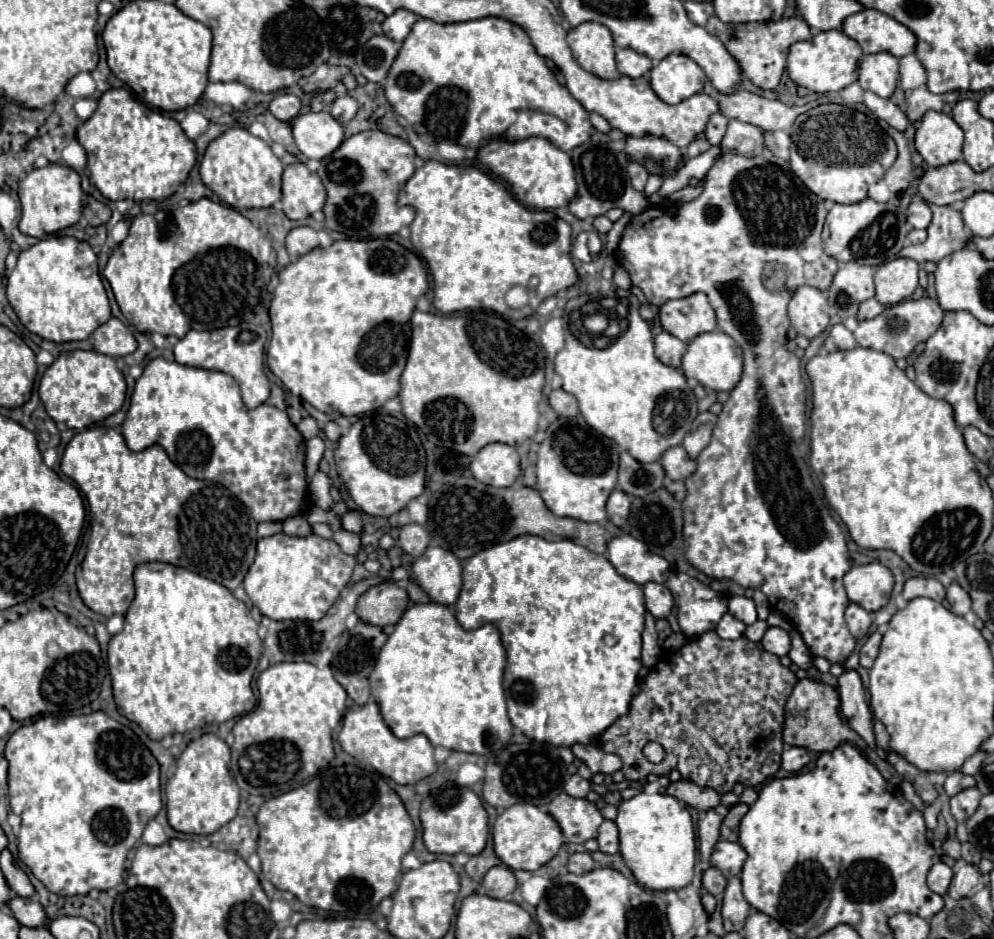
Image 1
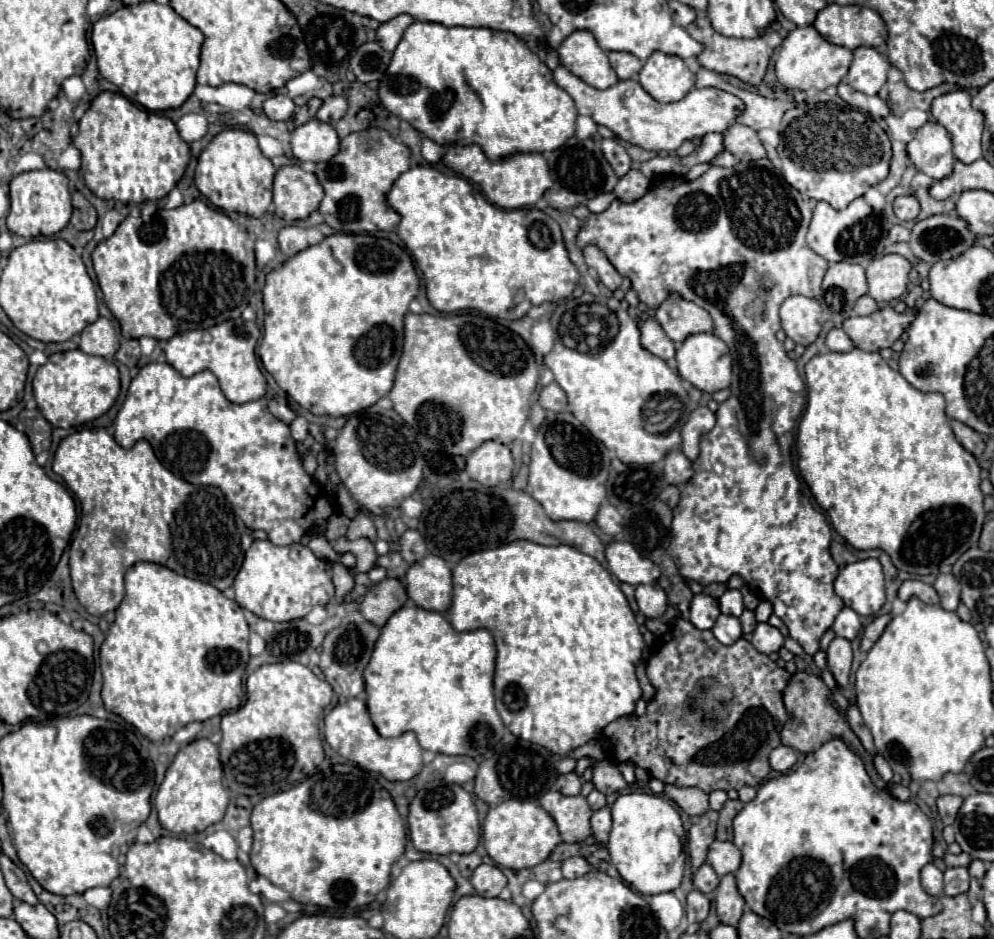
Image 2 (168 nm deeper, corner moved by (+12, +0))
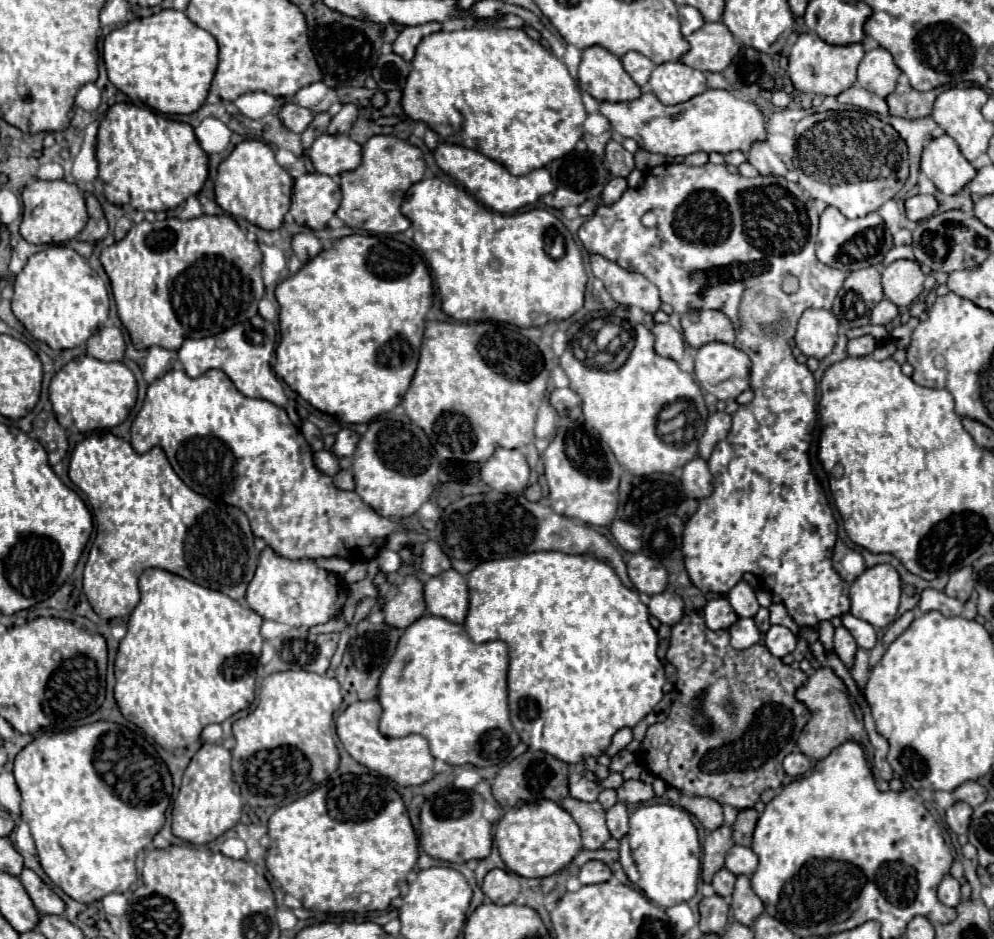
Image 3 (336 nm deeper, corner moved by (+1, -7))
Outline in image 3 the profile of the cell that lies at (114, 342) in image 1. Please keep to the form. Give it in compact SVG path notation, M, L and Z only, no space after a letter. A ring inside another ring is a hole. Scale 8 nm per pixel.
M106 326L106 328L98 330L98 332L86 342L86 348L88 348L88 356L92 356L92 358L96 358L96 360L116 362L116 360L122 360L122 358L124 358L126 344L124 344L124 338L122 338L120 328L116 328L116 326Z

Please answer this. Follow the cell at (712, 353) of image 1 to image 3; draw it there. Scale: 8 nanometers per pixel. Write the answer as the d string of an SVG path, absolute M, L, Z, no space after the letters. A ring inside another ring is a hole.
M710 342L698 348L694 360L698 384L718 400L734 400L750 384L750 358L732 344Z

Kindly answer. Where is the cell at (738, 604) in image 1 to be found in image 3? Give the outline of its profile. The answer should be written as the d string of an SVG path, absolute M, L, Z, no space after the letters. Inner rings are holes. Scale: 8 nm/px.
M744 580L738 582L734 586L734 590L728 592L728 602L730 606L734 608L734 612L740 616L740 618L754 618L754 614L758 612L760 604L756 600L756 592L752 590L750 584L746 584Z

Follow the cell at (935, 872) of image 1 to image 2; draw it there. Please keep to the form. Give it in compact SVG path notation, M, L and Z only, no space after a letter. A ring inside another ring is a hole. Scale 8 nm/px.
M927 863L921 869L921 885L929 895L943 895L943 871L939 871L933 863Z

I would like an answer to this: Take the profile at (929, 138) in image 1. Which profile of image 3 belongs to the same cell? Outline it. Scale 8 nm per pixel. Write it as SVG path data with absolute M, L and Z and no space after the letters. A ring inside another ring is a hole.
M942 134L940 138L932 138L928 142L928 146L922 152L922 164L920 166L922 166L922 172L936 184L936 188L942 194L962 192L966 188L966 182L970 182L970 178L974 178L974 174L976 174L976 168L960 154L958 144L948 134Z

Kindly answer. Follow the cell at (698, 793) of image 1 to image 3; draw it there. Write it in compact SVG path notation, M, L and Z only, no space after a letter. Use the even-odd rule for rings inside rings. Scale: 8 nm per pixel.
M668 788L668 798L674 802L676 796L676 804L682 806L684 810L688 810L690 814L694 814L702 826L710 832L716 830L718 826L724 824L724 816L722 816L722 806L718 802L714 802L712 798L700 798L700 796L684 796L674 788Z

